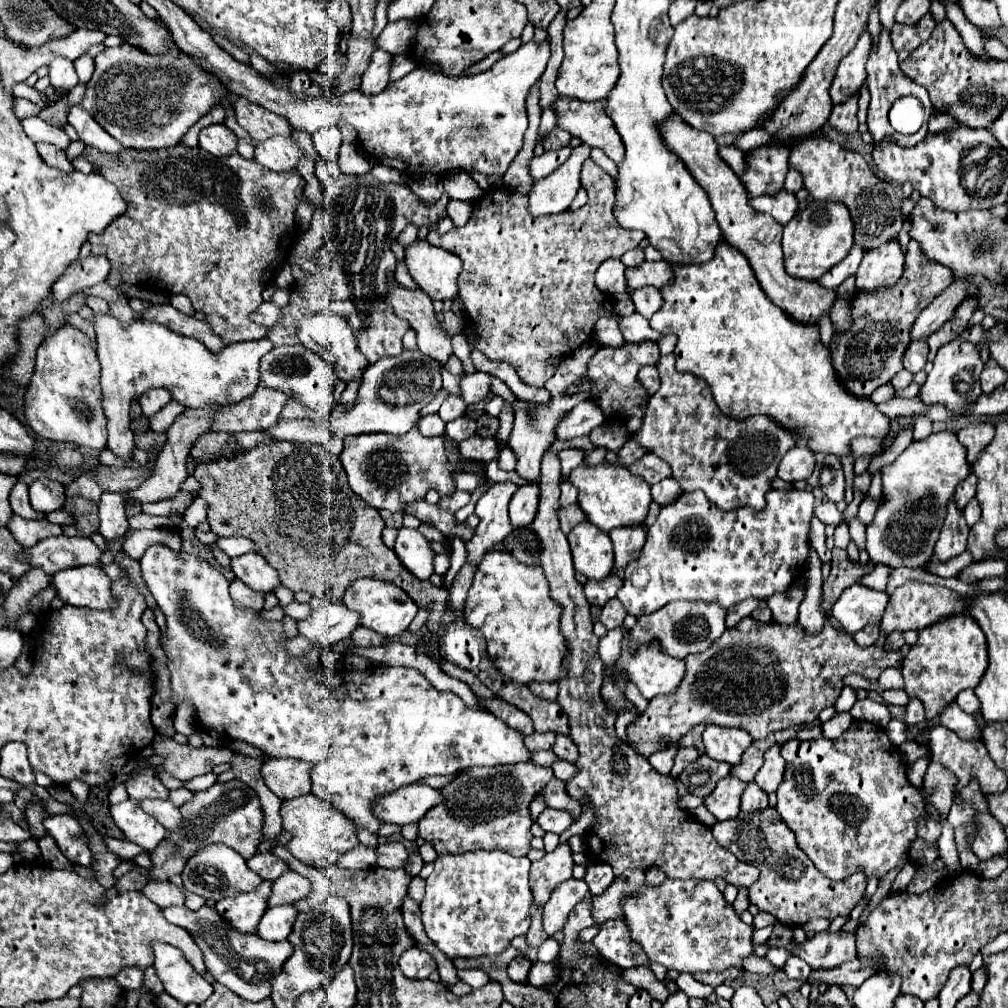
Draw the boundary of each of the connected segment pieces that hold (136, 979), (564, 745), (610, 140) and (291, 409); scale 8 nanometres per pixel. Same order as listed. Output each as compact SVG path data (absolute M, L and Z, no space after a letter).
M127 967L115 977L115 983L125 987L125 991L139 991L143 987L143 971L137 971L137 967Z
M557 735L553 753L563 761L569 761L569 763L577 761L577 745L573 743L573 739L569 735Z
M559 95L553 103L557 115L557 127L579 137L585 145L601 149L615 163L621 163L623 149L621 137L613 127L609 115L605 115L605 101L585 103L581 99Z
M289 399L279 415L279 419L303 419L305 417L305 407L301 407L295 399Z

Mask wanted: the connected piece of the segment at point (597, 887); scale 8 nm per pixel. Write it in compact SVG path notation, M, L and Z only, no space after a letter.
M591 863L587 867L587 877L585 877L585 883L589 885L589 893L595 897L595 895L601 895L605 891L605 887L609 887L613 883L615 875L613 875L613 869L611 867L605 867L601 863Z

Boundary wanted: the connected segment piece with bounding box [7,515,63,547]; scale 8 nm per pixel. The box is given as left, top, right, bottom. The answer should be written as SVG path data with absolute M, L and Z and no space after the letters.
M13 515L13 519L7 525L13 533L13 537L17 539L17 543L21 543L23 547L33 547L33 543L39 543L45 537L53 537L53 535L61 535L63 529L59 525L53 525L45 519L23 519L19 515Z

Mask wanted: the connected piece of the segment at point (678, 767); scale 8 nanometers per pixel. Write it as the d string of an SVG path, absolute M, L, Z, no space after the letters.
M693 747L679 749L677 755L675 755L675 765L673 765L673 769L671 769L671 775L673 775L673 777L679 777L679 773L685 769L685 765L691 763L693 759L697 759L697 751L693 751Z

